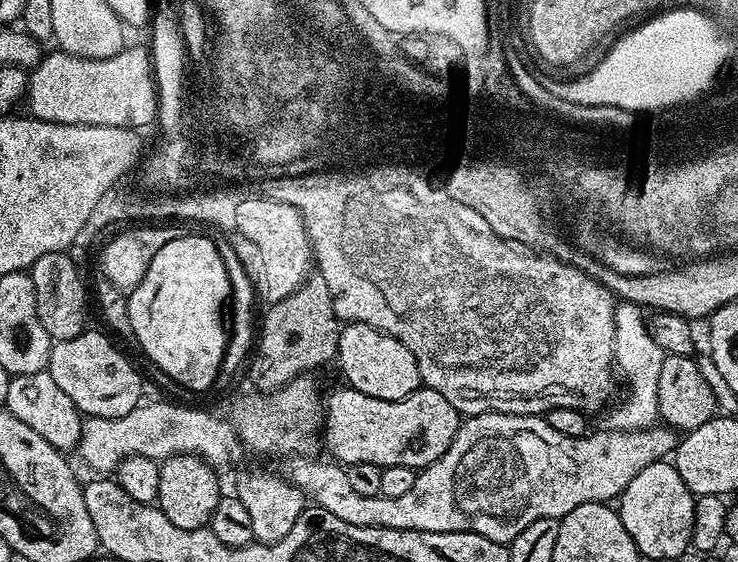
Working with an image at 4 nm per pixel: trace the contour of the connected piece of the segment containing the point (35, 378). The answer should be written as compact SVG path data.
M46 370L38 374L11 377L3 407L14 418L18 418L18 422L26 422L26 426L30 426L30 430L34 430L40 437L46 438L46 442L50 442L50 446L54 446L60 452L71 453L71 448L73 451L80 443L84 425L82 414Z

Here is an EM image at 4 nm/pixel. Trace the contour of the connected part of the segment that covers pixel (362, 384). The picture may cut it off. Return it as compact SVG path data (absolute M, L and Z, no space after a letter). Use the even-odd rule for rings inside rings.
M345 323L340 330L335 363L340 364L341 374L348 379L345 380L347 387L358 390L362 394L370 394L370 398L401 400L414 394L414 390L421 387L422 384L418 362L414 358L414 354L410 354L410 350L406 350L406 346L402 346L402 342L398 342L398 338L390 338L390 334L386 334L382 330L374 330L374 326Z

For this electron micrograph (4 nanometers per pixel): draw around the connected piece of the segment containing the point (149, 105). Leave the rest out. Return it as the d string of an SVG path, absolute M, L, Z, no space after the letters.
M127 45L108 59L86 59L61 50L41 57L28 77L26 108L37 120L55 124L122 126L144 130L157 119L155 74L149 49Z

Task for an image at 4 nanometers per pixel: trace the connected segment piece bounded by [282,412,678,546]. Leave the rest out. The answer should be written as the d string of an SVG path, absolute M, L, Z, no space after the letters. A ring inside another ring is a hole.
M483 412L469 416L454 434L454 442L430 466L419 469L414 487L402 498L386 498L358 494L346 482L344 468L339 463L311 460L308 454L292 454L283 475L304 493L315 507L329 511L342 521L360 527L394 527L396 530L422 530L423 532L473 532L482 534L502 545L509 545L530 522L538 518L554 518L570 514L583 504L603 504L615 501L630 486L634 474L642 474L646 466L675 453L678 436L667 426L653 426L635 430L589 431L582 436L558 434L544 416L519 416L505 412Z

